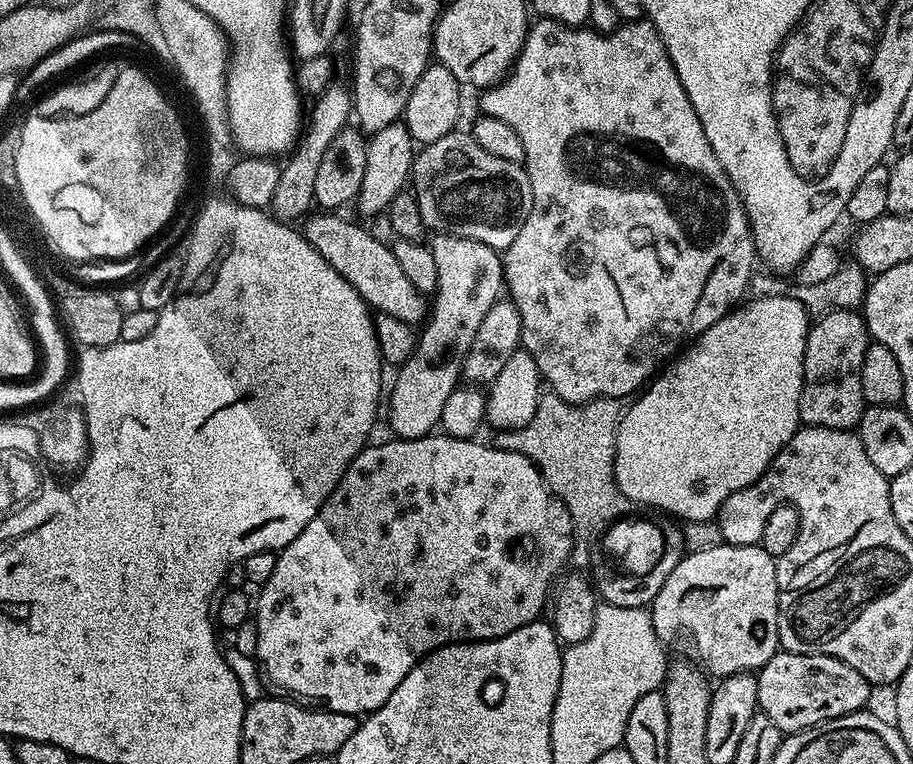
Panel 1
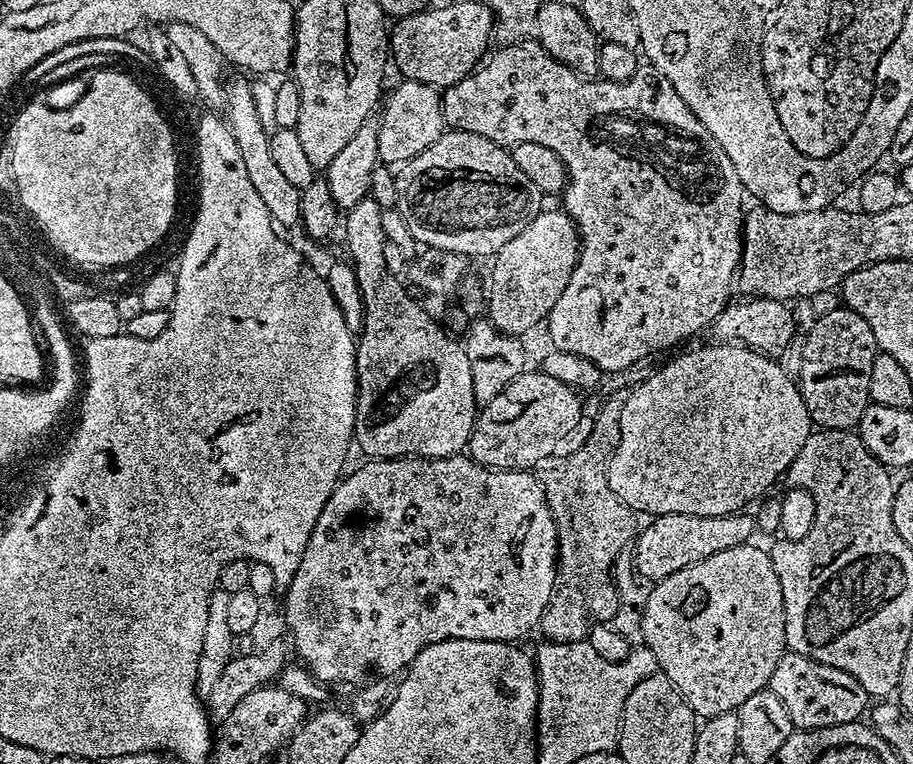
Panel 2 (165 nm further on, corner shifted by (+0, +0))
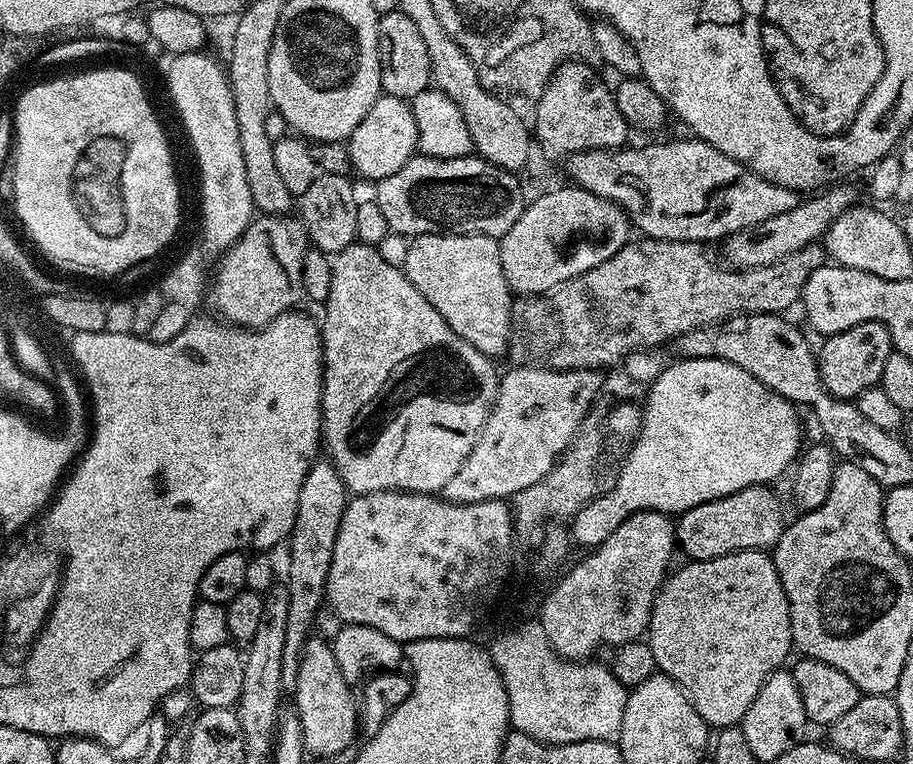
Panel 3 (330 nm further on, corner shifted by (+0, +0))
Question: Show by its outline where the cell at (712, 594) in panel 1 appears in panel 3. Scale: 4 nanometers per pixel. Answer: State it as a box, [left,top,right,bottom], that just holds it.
[646,551,793,729]

